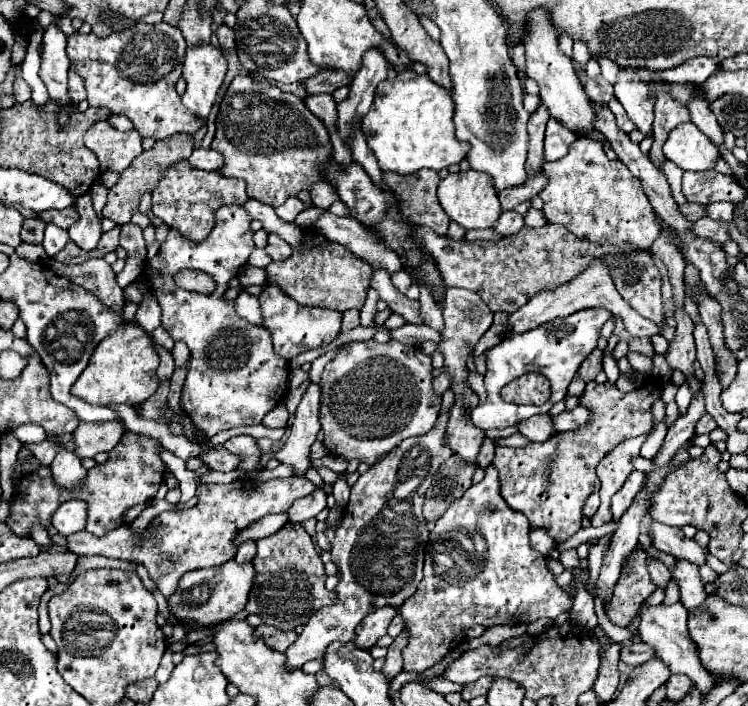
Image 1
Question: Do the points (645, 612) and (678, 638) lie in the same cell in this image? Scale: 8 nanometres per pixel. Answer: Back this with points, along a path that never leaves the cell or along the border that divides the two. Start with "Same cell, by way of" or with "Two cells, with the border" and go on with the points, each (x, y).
Same cell, by way of (662, 619)

